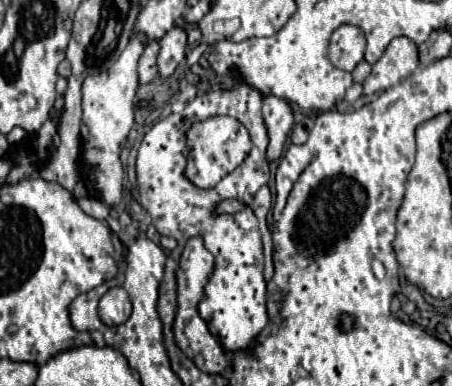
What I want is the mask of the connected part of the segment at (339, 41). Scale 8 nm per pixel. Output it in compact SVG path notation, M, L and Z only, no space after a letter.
M345 24L333 32L329 44L329 60L333 66L351 72L363 60L363 54L365 54L365 36L361 28Z

